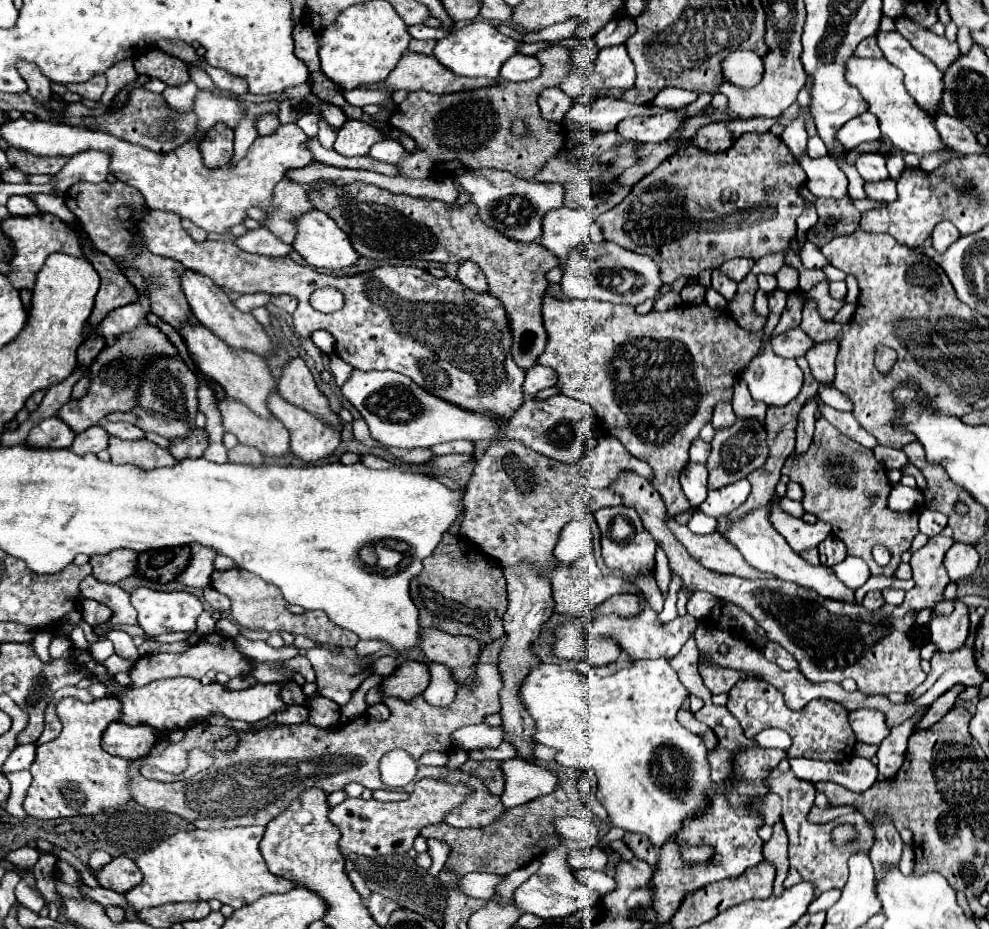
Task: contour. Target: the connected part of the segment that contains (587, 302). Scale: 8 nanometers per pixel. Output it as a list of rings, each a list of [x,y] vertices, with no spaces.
[[[544,295],[542,319],[548,331],[548,345],[538,357],[538,363],[548,365],[558,373],[560,393],[588,403],[594,415],[600,417],[604,429],[618,437],[632,457],[646,461],[652,467],[652,485],[664,499],[668,517],[688,511],[690,503],[678,477],[688,463],[690,443],[712,419],[714,405],[732,399],[734,377],[738,377],[740,369],[758,353],[762,331],[748,333],[730,313],[710,309],[706,303],[678,305],[668,311],[640,315],[628,305],[614,305],[596,299],[556,299]]]

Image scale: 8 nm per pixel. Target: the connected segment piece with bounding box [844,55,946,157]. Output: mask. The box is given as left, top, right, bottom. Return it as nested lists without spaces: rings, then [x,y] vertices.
[[[852,55],[848,57],[848,63],[844,67],[844,79],[848,79],[848,83],[860,91],[862,99],[868,103],[868,111],[878,117],[882,135],[896,147],[912,151],[918,157],[930,151],[946,149],[928,113],[924,113],[924,109],[920,109],[918,103],[908,95],[902,83],[902,75],[896,67],[892,67],[892,63],[888,63],[886,59],[858,59]]]

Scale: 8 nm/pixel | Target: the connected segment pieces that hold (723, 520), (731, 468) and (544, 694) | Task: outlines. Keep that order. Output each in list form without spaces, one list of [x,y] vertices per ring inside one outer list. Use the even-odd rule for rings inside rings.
[[[776,495],[764,507],[758,507],[756,511],[744,515],[744,519],[732,521],[728,515],[716,519],[718,521],[716,533],[724,535],[724,539],[728,539],[742,553],[744,561],[748,565],[752,565],[754,569],[758,569],[762,573],[768,573],[768,575],[774,575],[774,577],[784,579],[784,581],[794,581],[794,583],[798,583],[802,587],[808,587],[808,589],[816,591],[822,597],[830,597],[830,599],[840,599],[840,601],[852,603],[854,601],[854,589],[848,589],[840,579],[830,575],[826,567],[806,563],[798,553],[794,553],[790,549],[786,539],[772,527],[772,523],[770,523],[770,509],[774,507],[774,499],[776,499]]]
[[[738,419],[732,427],[716,431],[710,445],[712,445],[712,451],[706,461],[708,471],[710,471],[710,477],[708,477],[710,489],[720,489],[738,479],[744,479],[750,471],[762,467],[764,461],[768,459],[766,427],[762,421],[756,421],[756,419]]]
[[[666,657],[654,661],[638,659],[608,677],[586,677],[554,663],[538,663],[528,669],[518,695],[534,719],[532,737],[556,749],[554,761],[558,765],[580,771],[592,769],[596,773],[598,801],[608,811],[608,819],[614,827],[626,833],[646,835],[656,851],[660,851],[664,843],[676,843],[680,857],[688,865],[712,861],[712,847],[678,841],[682,821],[692,815],[702,815],[704,807],[708,807],[708,799],[712,799],[720,787],[710,779],[706,745],[676,721],[676,713],[688,697],[688,691],[678,681]],[[662,747],[688,757],[690,775],[686,793],[670,793],[652,777],[650,767]]]

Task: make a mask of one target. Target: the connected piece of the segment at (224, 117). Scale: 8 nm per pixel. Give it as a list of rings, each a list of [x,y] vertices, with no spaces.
[[[208,91],[198,93],[194,111],[200,131],[209,131],[216,123],[224,123],[234,130],[245,115],[245,109],[238,102]]]

